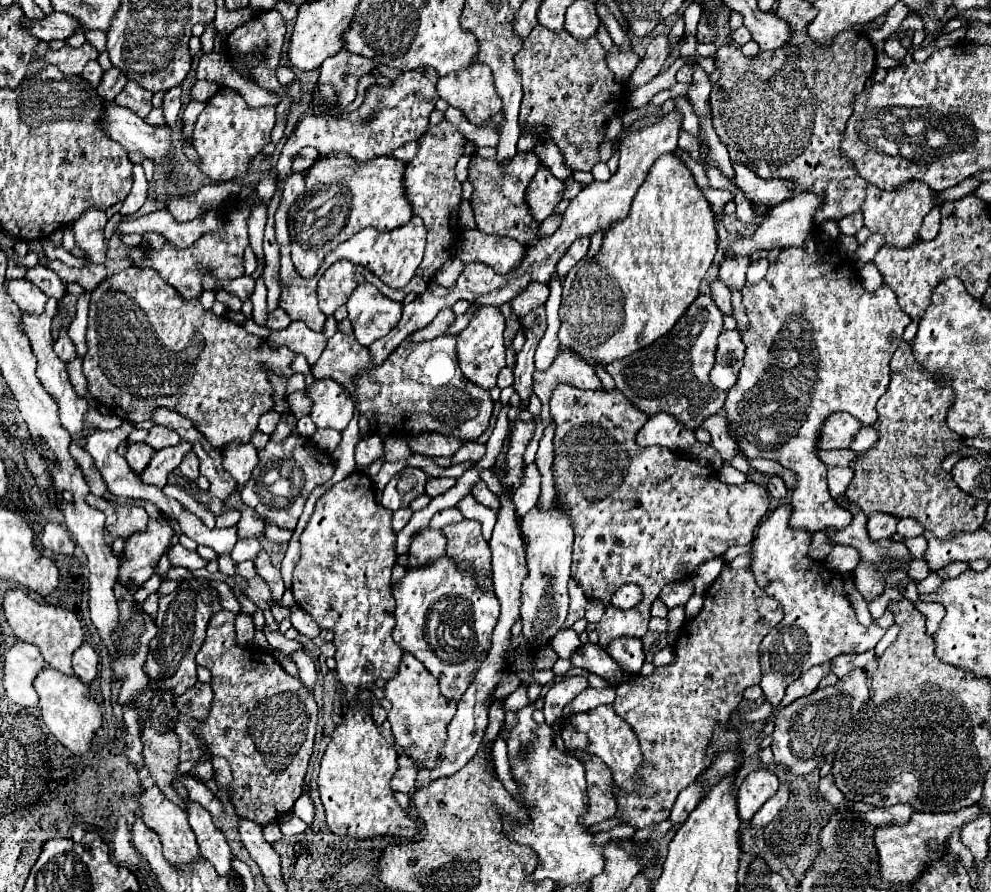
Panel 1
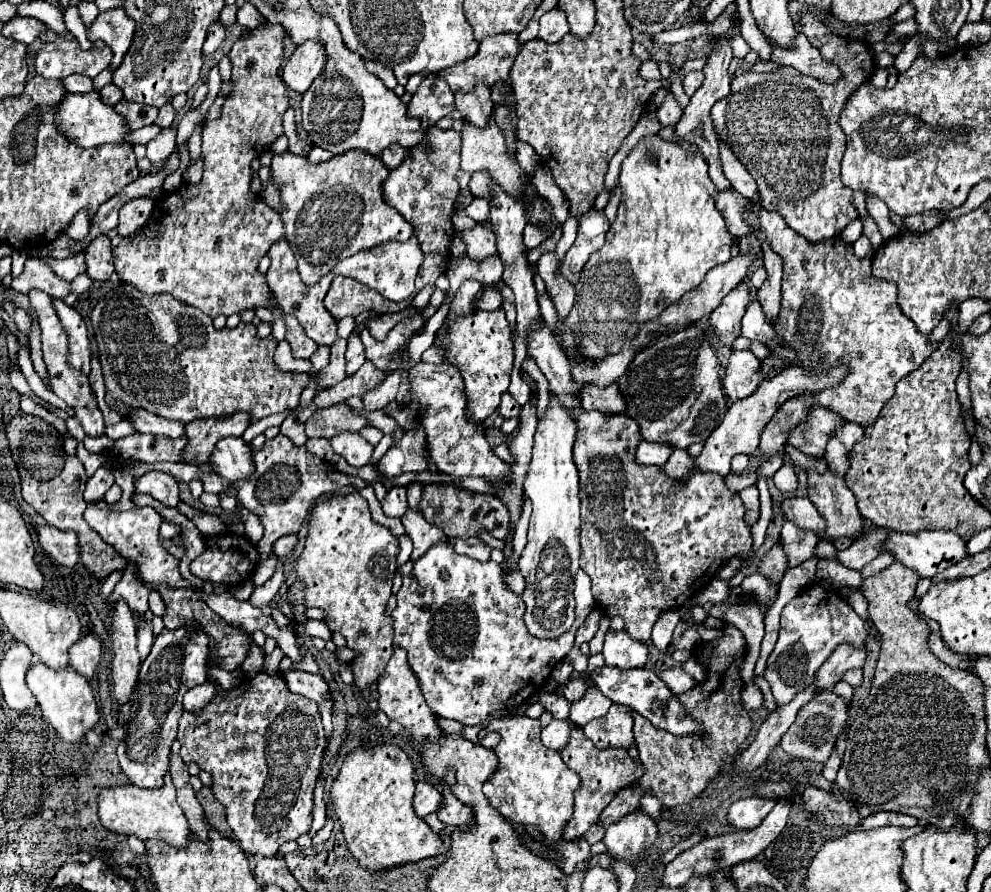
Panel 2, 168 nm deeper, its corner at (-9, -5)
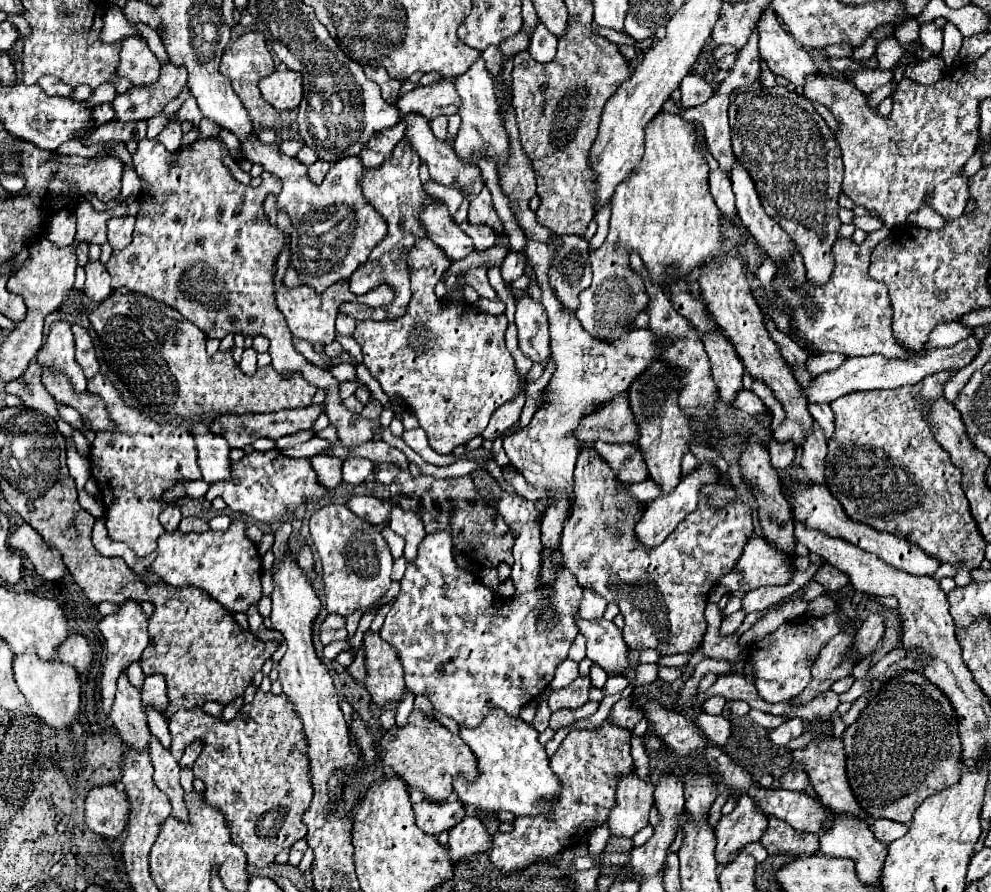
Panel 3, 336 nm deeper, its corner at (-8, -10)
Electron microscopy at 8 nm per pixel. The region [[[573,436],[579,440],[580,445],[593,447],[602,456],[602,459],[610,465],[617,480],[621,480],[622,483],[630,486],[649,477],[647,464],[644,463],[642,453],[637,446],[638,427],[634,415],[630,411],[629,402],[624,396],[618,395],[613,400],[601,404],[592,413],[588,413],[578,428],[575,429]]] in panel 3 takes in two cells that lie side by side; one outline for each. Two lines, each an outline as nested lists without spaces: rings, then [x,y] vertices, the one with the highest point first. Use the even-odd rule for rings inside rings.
[[[618,395],[588,413],[573,436],[579,440],[580,445],[597,440],[637,445],[639,432],[627,398]]]
[[[602,440],[587,444],[602,456],[610,465],[617,480],[622,483],[635,484],[649,477],[647,464],[644,463],[639,447],[632,443],[607,443]]]

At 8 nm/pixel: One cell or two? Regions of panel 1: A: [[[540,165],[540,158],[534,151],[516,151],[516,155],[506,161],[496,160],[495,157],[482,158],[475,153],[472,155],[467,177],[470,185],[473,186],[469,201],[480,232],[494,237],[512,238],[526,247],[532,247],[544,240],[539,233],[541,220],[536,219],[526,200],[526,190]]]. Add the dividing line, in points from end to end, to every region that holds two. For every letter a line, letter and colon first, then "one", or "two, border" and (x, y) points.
A: one

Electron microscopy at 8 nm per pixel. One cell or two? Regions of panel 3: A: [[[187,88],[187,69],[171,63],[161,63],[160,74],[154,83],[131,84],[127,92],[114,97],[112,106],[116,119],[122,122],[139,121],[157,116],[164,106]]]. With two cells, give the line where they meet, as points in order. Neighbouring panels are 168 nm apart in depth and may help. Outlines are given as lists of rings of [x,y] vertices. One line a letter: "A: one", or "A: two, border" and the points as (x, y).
A: one

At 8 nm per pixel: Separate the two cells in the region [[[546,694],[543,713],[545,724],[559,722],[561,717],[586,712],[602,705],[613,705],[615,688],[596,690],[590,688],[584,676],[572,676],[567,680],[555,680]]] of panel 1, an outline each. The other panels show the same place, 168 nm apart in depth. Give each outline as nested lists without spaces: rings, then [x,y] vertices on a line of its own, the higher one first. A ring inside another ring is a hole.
[[[572,676],[567,680],[555,680],[552,688],[546,694],[543,713],[546,718],[545,724],[554,724],[563,717],[563,710],[576,696],[589,687],[588,680],[584,676]]]
[[[586,688],[579,696],[576,696],[572,702],[569,702],[563,710],[563,716],[568,716],[577,712],[586,712],[602,705],[613,705],[615,700],[615,688],[607,688],[607,690],[596,690],[594,688]]]

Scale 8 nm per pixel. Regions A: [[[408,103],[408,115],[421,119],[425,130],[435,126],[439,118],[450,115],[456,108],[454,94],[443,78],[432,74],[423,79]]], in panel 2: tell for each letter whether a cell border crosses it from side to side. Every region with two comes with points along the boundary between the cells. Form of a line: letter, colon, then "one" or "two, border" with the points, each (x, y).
A: one

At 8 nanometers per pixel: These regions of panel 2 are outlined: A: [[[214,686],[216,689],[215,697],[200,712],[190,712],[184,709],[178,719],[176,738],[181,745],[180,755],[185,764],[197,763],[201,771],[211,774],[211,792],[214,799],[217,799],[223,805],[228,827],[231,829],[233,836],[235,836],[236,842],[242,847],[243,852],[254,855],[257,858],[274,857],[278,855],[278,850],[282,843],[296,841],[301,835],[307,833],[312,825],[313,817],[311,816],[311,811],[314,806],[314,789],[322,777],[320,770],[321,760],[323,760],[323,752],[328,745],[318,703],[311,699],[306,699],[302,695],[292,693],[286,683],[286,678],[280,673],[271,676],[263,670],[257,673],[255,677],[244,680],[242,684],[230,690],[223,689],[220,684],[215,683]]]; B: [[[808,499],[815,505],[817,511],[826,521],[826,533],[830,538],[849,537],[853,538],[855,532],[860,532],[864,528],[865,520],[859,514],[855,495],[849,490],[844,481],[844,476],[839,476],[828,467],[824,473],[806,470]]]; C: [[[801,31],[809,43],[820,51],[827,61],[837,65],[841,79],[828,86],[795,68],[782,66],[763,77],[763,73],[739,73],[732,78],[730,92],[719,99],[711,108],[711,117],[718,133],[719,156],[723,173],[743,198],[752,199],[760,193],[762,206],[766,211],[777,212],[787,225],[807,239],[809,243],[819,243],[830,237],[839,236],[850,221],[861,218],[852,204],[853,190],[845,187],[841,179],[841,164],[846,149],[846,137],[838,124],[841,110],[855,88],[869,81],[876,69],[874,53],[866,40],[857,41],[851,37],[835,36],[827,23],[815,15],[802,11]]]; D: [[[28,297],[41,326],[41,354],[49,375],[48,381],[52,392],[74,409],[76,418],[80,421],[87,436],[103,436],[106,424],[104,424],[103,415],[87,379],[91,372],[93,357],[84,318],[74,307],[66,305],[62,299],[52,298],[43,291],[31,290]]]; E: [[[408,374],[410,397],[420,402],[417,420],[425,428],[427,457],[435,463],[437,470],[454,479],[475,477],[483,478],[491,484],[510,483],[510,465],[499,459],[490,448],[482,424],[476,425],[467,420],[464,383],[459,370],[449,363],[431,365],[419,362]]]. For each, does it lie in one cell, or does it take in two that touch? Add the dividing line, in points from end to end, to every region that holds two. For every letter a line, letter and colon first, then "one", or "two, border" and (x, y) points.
A: one
B: one
C: two, border (719, 136), (754, 180), (758, 191)
D: two, border (52, 298), (54, 309), (67, 338), (67, 361), (74, 368), (78, 368), (87, 375)
E: one

